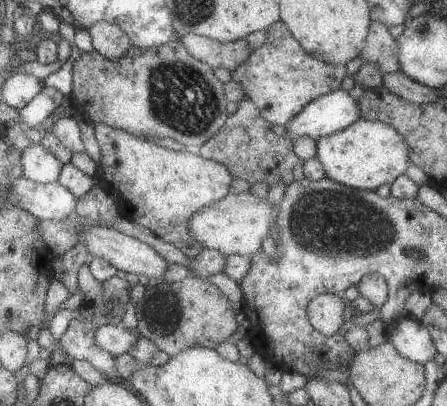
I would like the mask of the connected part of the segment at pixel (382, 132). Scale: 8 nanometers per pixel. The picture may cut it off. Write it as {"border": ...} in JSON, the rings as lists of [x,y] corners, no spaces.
{"border":[[[361,118],[354,125],[328,137],[317,140],[320,162],[324,165],[327,177],[353,189],[376,191],[382,185],[392,186],[400,175],[410,167],[410,149],[406,139],[392,125],[382,121],[369,121]]]}

